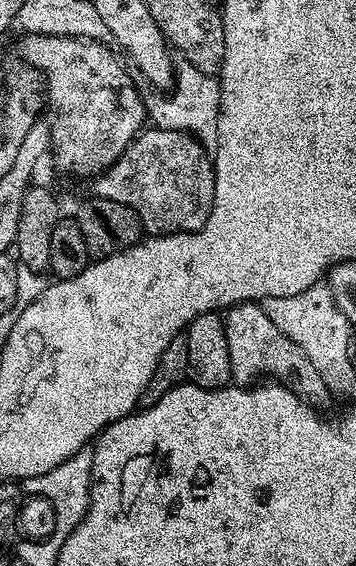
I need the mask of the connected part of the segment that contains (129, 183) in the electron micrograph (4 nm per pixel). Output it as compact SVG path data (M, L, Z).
M156 127L146 128L137 134L132 144L128 145L121 158L115 164L109 166L102 173L96 174L92 192L98 197L106 197L107 199L115 199L115 203L123 203L127 207L131 207L131 211L137 213L137 218L141 221L142 230L149 235L164 235L166 233L194 233L199 231L207 223L207 219L213 210L213 200L217 194L217 176L213 173L213 163L210 154L207 152L206 146L202 145L192 133L180 133L179 131L171 131L170 129L159 129Z

